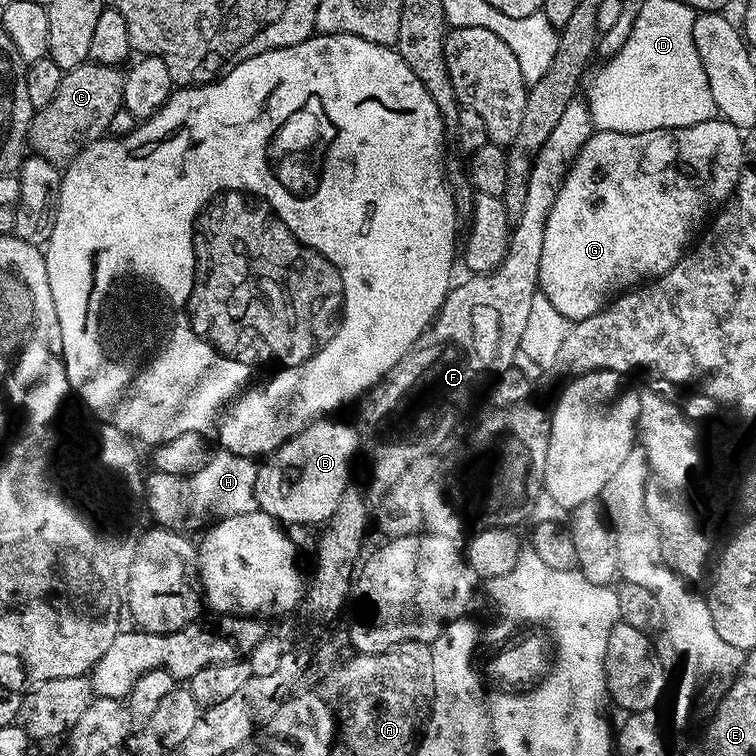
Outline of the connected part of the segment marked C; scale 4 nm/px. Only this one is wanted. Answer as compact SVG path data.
M85 62L79 64L78 66L74 66L73 68L67 69L65 71L64 77L62 78L62 82L58 85L58 94L54 94L54 99L50 102L46 102L46 106L42 106L41 108L35 109L32 114L32 121L30 122L30 130L28 131L28 142L31 148L31 151L35 153L35 155L41 156L42 158L46 158L50 162L54 162L55 164L64 166L71 162L74 157L76 157L87 144L92 144L95 140L101 139L107 133L108 127L110 126L110 120L114 116L115 112L122 107L124 103L124 72L121 71L119 67L115 64L94 64L91 62Z

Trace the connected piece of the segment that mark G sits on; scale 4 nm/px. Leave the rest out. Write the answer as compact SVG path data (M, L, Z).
M721 118L698 122L689 128L659 128L645 132L593 131L578 158L568 167L566 178L554 198L554 206L550 206L550 214L546 218L546 236L542 238L542 256L538 262L539 295L550 298L550 303L558 310L558 314L565 316L569 322L575 322L582 318L590 318L590 314L599 312L621 292L629 291L641 282L654 280L657 276L666 274L688 251L690 245L697 239L698 233L709 223L713 213L735 190L736 183L746 167L743 138L745 137L740 129Z

